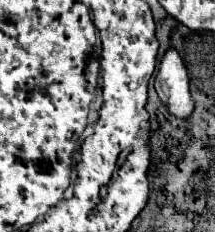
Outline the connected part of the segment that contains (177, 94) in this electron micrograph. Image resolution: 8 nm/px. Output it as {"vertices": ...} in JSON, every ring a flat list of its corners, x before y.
{"vertices":[[175,48,165,50,159,72,155,78,155,90,167,104,169,112,179,118,189,118,193,110,193,98,189,94,189,78,183,60]]}

